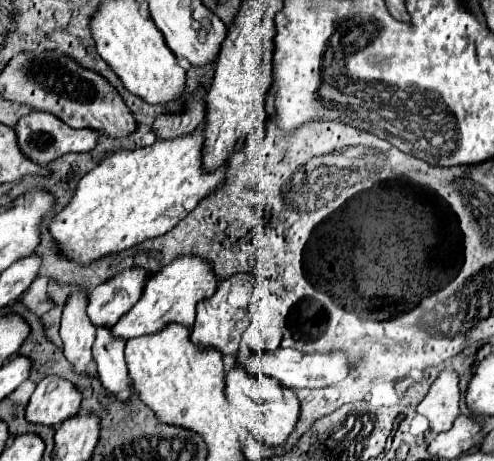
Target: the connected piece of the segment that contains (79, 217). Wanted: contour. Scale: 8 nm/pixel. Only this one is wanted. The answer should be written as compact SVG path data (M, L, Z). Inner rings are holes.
M197 127L189 137L157 139L149 147L117 151L105 161L101 161L91 173L87 173L79 181L69 205L59 215L55 215L55 219L49 225L49 231L61 247L61 253L65 253L67 257L75 257L77 261L89 263L101 255L129 249L131 245L171 231L187 213L191 213L201 203L201 199L205 199L211 191L217 189L219 183L227 179L229 161L217 167L215 171L207 171L203 165L203 149L205 129Z

